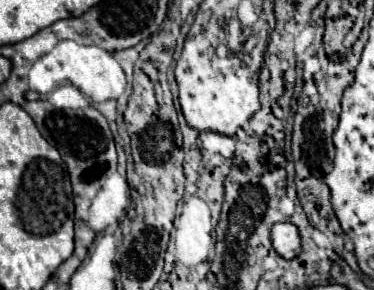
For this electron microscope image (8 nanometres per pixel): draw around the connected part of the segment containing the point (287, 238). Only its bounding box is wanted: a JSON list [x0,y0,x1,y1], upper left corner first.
[270,222,300,260]

